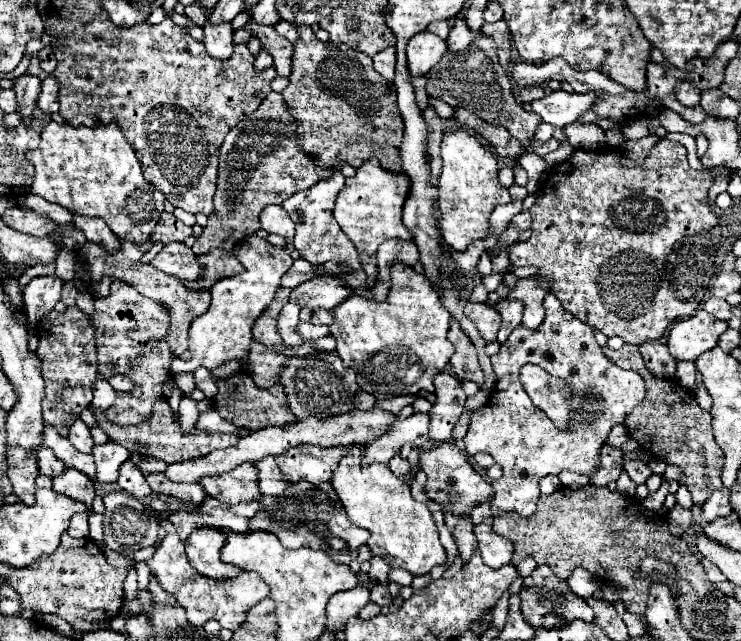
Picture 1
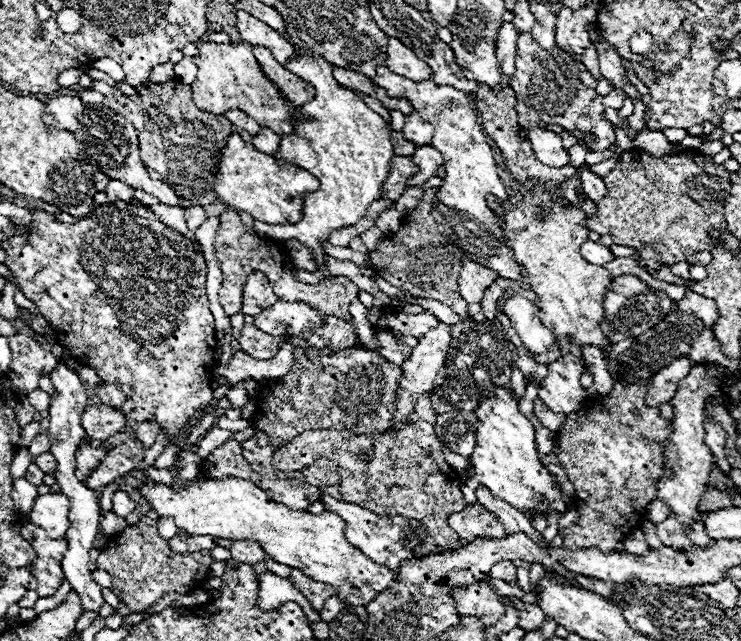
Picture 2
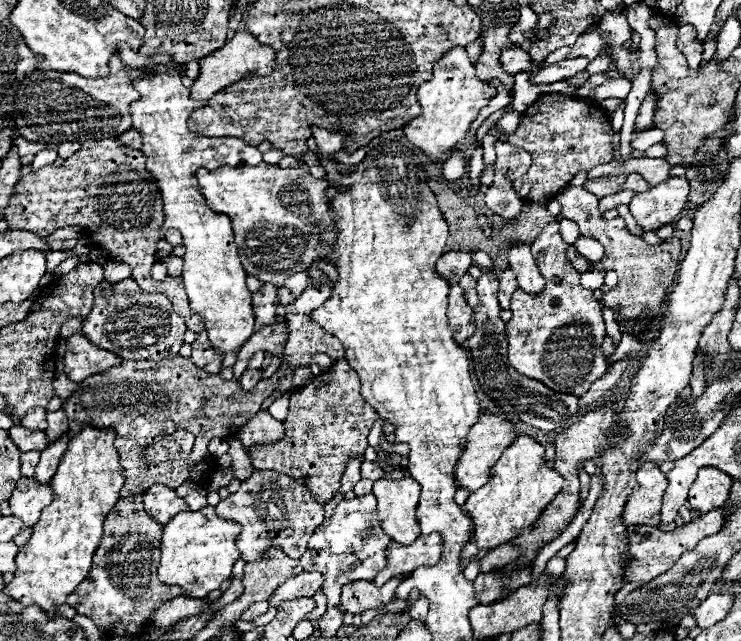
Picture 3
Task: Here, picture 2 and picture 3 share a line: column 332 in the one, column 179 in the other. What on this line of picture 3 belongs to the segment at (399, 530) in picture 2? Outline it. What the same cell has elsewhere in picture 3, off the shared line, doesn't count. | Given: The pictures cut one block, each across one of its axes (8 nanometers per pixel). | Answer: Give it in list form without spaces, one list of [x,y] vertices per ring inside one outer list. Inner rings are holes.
[[[154,484],[144,492],[144,510],[162,526],[166,526],[178,512],[188,512],[188,504],[176,496],[172,488]]]

